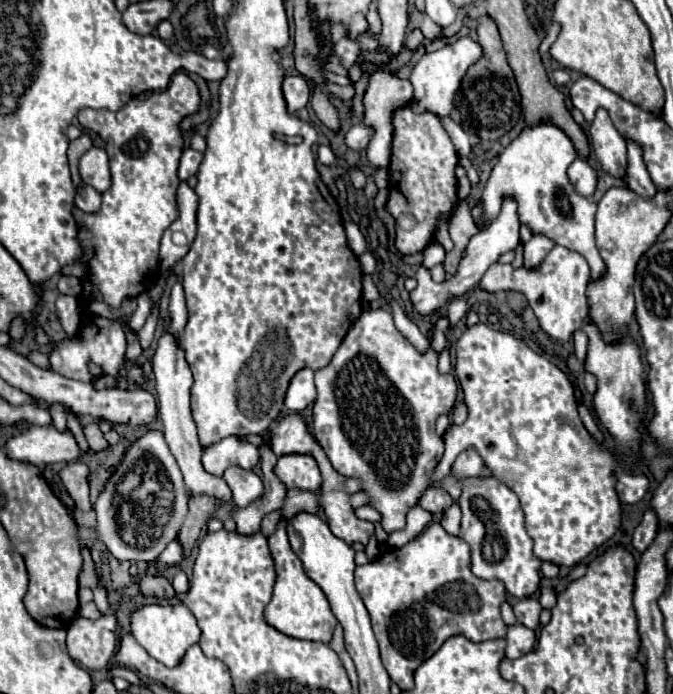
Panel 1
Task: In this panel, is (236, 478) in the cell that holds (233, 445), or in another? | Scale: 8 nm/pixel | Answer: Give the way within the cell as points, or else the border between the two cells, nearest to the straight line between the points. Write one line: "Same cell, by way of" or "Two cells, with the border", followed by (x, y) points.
Two cells, with the border (223, 476), (225, 474), (225, 471), (229, 467), (235, 465), (238, 465), (240, 468), (243, 469), (253, 470)

